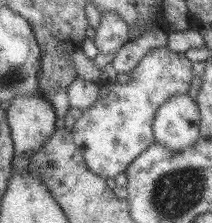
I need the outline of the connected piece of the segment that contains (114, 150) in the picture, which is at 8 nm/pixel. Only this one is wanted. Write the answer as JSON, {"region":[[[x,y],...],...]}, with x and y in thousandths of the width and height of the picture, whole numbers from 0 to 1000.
{"region":[[[783,211],[712,220],[618,318],[608,372],[519,368],[467,386],[448,457],[387,493],[335,587],[344,641],[373,664],[401,740],[481,798],[538,803],[585,771],[618,717],[731,641],[717,556],[741,484],[797,430],[892,399],[906,278],[868,238],[821,238]]]}

